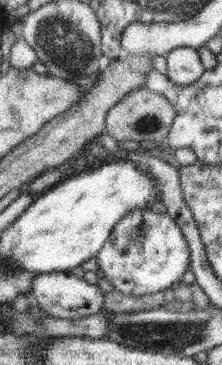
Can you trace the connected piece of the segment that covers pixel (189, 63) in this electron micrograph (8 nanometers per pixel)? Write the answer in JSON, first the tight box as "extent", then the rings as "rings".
{"extent":[165,48,206,86],"rings":[[[175,48],[165,57],[167,59],[168,80],[177,86],[195,84],[206,70],[201,63],[197,50],[193,48]]]}

